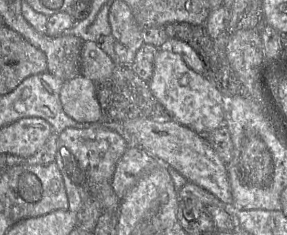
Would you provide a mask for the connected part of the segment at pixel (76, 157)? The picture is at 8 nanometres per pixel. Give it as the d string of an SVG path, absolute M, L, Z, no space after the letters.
M100 122L81 129L69 127L58 135L55 162L64 180L68 210L77 213L82 202L96 199L101 203L103 212L118 211L120 199L112 188L112 179L118 161L129 148L127 141Z

